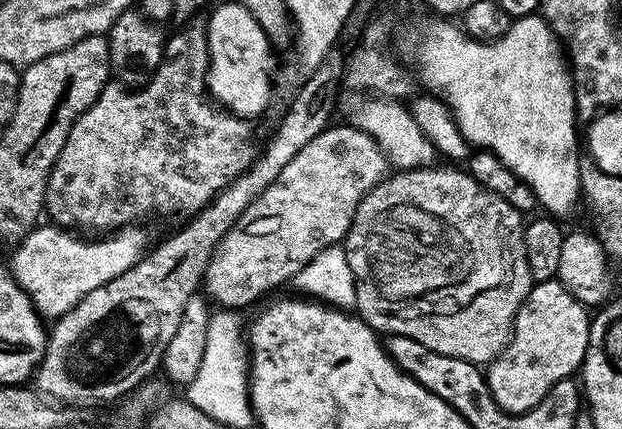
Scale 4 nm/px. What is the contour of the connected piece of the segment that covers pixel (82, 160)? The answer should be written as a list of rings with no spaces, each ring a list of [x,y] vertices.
[[[186,25],[168,39],[165,61],[146,86],[126,88],[110,81],[95,104],[75,120],[67,144],[63,144],[63,152],[49,173],[43,210],[47,218],[49,214],[50,223],[73,232],[116,232],[122,226],[140,223],[148,214],[181,213],[189,218],[252,166],[255,149],[249,143],[248,121],[211,101],[207,93],[209,36],[204,25],[193,25]]]

